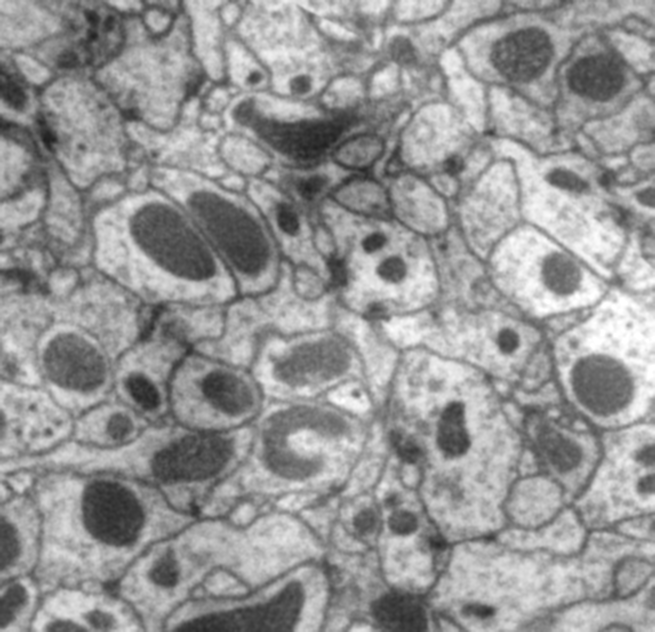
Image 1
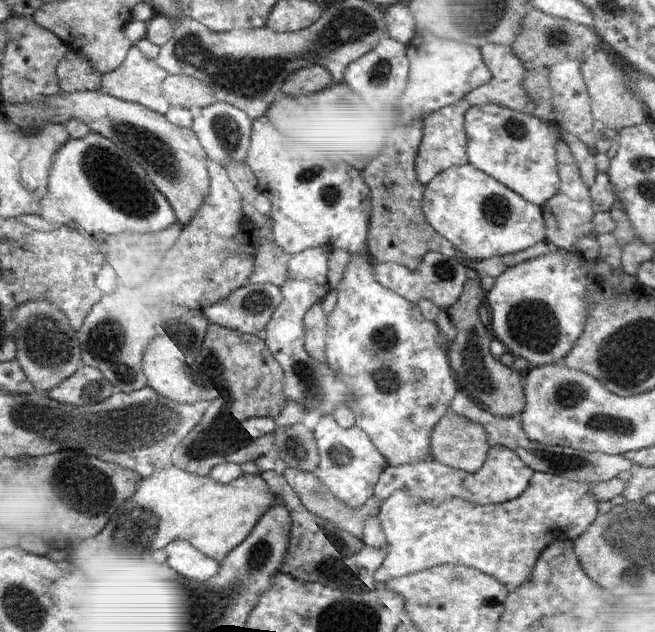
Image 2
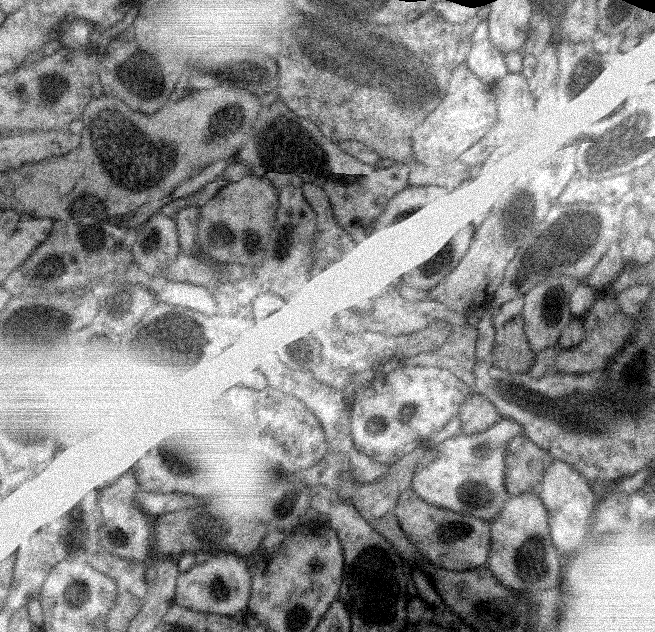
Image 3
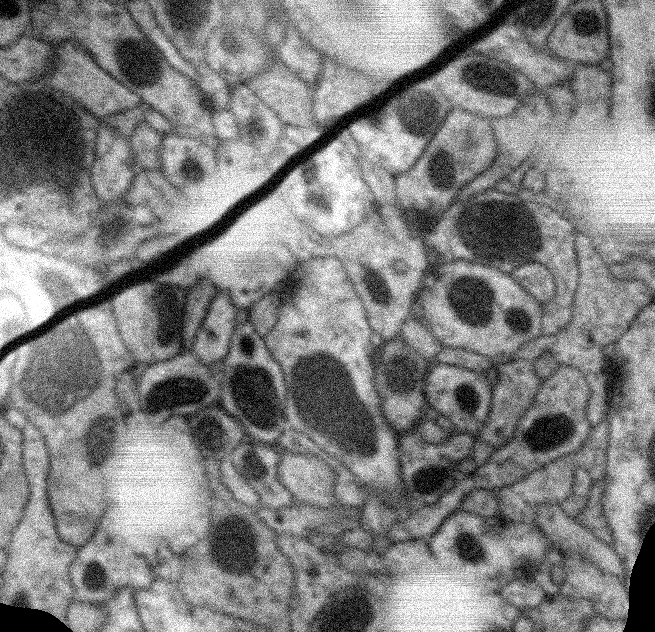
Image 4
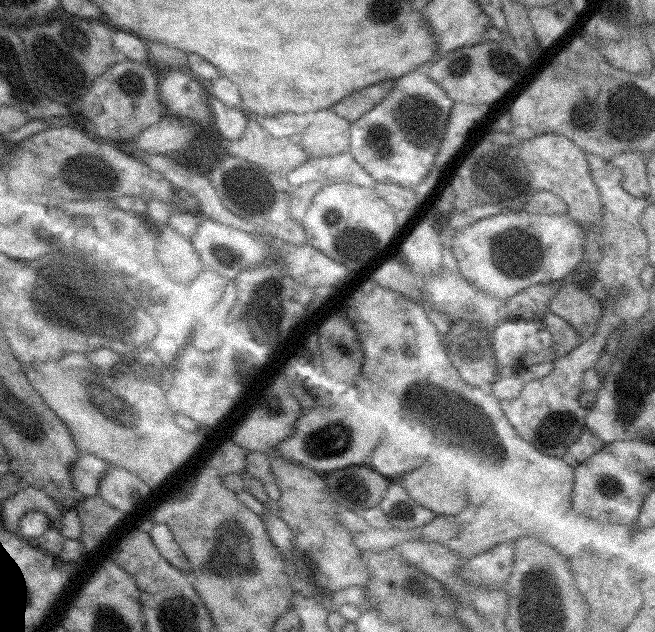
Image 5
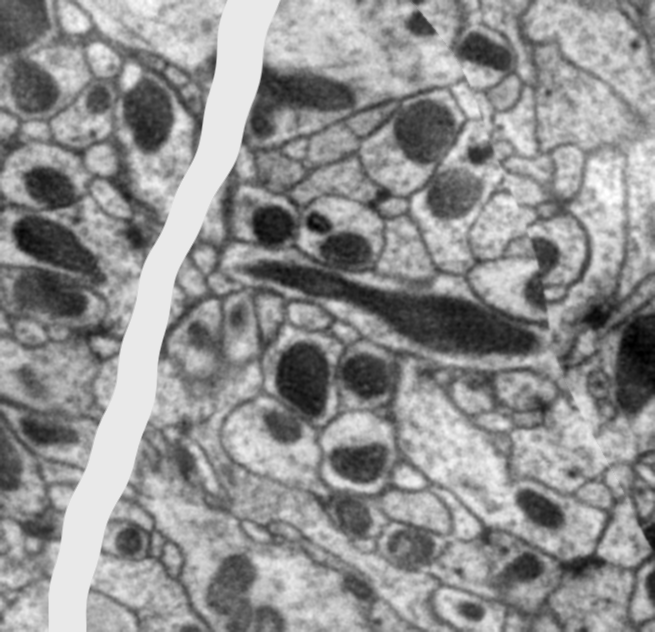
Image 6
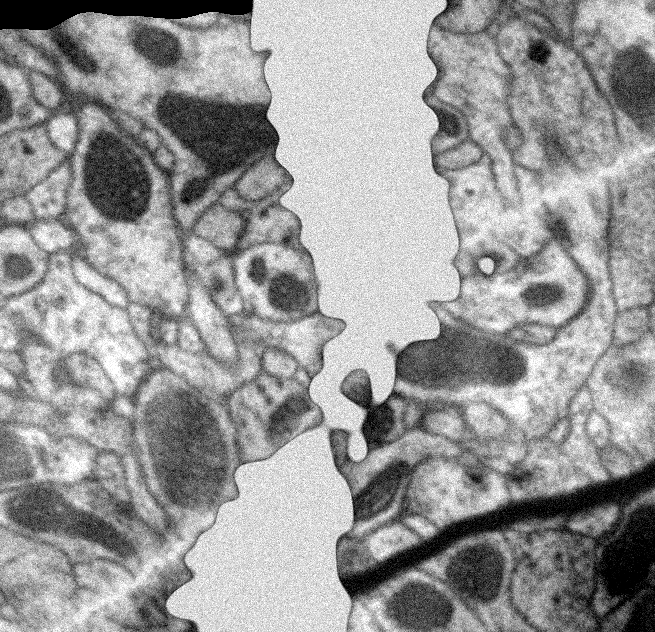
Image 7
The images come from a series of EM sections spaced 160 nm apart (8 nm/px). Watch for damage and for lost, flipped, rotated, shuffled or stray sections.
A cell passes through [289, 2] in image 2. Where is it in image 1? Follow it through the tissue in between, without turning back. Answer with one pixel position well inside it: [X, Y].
[346, 91]

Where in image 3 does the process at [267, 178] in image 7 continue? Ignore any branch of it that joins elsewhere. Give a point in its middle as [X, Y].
[476, 414]

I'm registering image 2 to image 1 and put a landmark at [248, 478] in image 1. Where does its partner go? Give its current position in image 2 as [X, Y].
[215, 444]

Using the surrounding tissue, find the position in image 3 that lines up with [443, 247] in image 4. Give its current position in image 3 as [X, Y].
[353, 533]

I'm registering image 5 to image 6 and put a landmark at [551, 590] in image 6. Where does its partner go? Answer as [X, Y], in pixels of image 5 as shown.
[545, 561]

